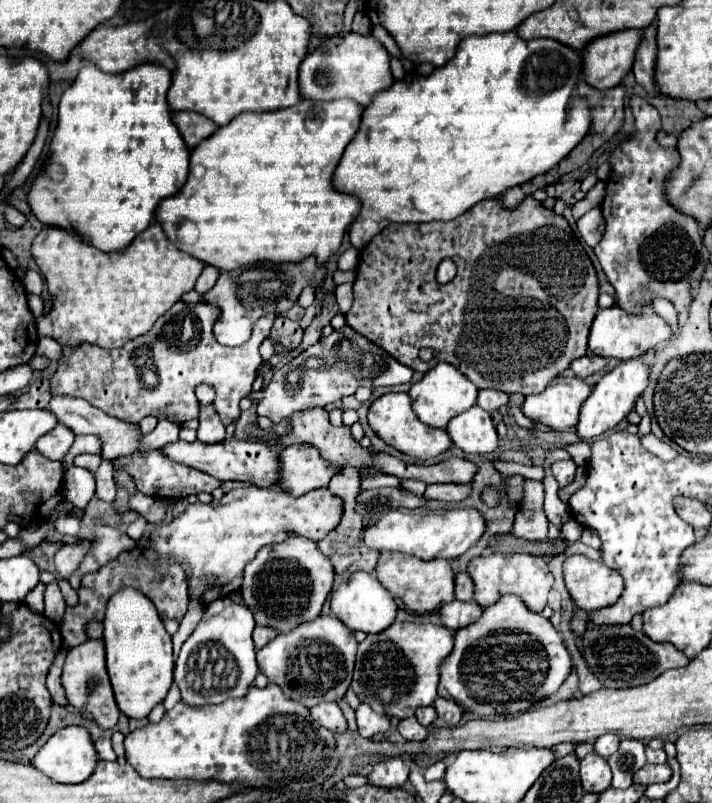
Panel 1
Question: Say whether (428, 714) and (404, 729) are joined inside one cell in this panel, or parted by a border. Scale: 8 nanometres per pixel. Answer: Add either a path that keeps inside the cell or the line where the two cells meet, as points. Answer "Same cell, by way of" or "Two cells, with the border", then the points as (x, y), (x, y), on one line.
Two cells, with the border (415, 715), (417, 717), (417, 720), (420, 721), (420, 723), (423, 726), (431, 728)

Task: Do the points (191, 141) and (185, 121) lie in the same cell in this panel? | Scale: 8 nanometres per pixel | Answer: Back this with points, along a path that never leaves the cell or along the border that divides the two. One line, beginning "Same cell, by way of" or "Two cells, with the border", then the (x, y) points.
Same cell, by way of (186, 131)

